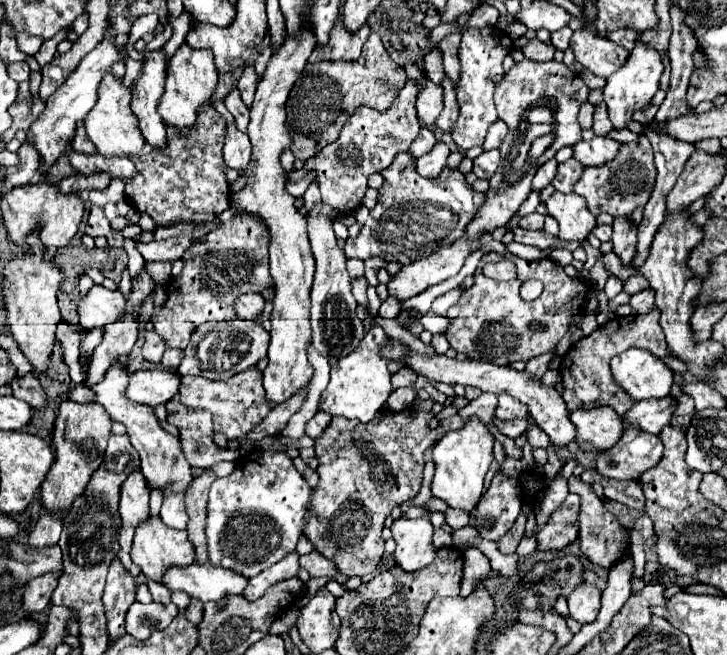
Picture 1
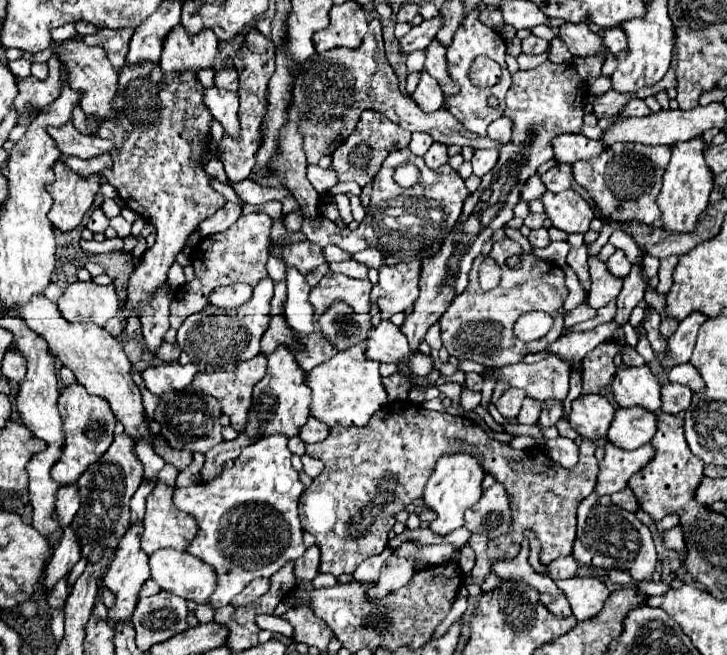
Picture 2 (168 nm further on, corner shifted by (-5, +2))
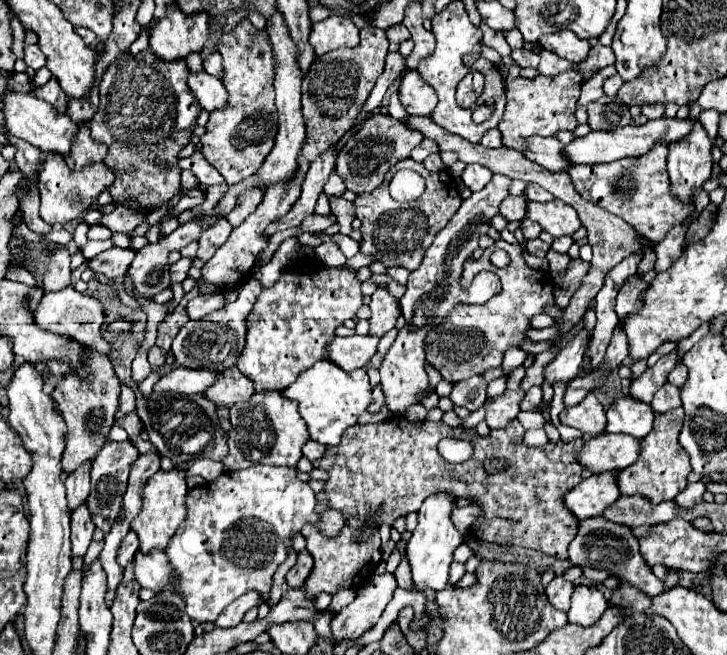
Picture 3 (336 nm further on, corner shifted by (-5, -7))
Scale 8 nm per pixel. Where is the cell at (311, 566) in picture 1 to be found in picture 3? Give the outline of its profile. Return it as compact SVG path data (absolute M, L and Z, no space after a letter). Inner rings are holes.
M306 550L298 552L298 560L296 564L290 568L290 572L286 574L286 582L290 588L302 588L302 582L306 582L306 574L310 574L310 566L314 564L314 560L310 558L310 554Z

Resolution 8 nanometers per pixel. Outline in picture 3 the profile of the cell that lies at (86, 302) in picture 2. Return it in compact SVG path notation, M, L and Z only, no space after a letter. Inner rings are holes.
M72 286L60 292L44 294L32 316L38 328L68 338L72 338L70 334L78 328L78 324L104 324L100 302L92 296L76 292Z

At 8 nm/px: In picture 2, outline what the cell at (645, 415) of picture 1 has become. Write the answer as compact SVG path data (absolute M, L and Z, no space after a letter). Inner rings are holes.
M638 405L626 407L616 411L608 439L622 449L638 449L640 445L650 443L656 429L658 429L656 411L648 411Z

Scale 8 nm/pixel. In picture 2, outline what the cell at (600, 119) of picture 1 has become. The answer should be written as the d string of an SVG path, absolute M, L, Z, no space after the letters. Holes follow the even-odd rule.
M612 89L594 99L594 115L600 117L614 117L620 109L630 101L630 97L622 97L622 93L614 93Z

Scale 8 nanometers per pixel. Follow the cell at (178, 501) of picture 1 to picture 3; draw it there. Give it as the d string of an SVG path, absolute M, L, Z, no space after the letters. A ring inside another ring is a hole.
M250 466L246 470L236 470L236 472L224 472L220 478L216 478L214 482L208 482L208 484L202 484L202 486L196 486L192 490L188 490L186 494L186 518L182 522L182 526L178 526L178 530L174 532L174 536L170 538L168 546L164 548L164 554L168 556L168 562L174 570L174 586L176 586L176 592L182 594L182 598L186 600L186 612L190 618L196 618L198 622L214 622L220 612L232 602L236 600L238 596L242 596L244 592L248 590L256 590L258 594L262 594L262 600L268 600L270 598L270 588L272 588L272 574L276 572L276 568L286 560L286 550L292 546L292 534L294 532L300 532L300 528L312 520L314 516L314 506L316 506L316 496L312 492L312 488L304 482L298 480L296 476L296 470L290 470L290 468L284 468L284 466Z

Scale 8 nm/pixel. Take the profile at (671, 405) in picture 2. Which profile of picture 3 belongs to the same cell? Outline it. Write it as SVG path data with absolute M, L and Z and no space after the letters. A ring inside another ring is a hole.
M664 384L656 394L654 394L654 400L652 400L652 410L654 412L666 412L666 410L672 410L672 408L678 408L682 406L680 404L680 390L674 386L674 384Z

